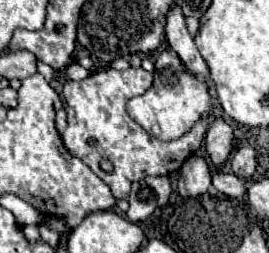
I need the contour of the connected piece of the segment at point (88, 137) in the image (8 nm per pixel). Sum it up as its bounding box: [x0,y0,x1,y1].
[62,69,208,199]

